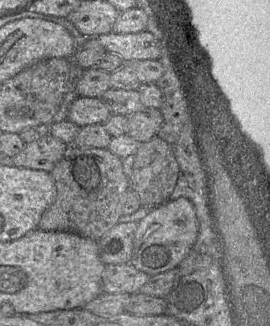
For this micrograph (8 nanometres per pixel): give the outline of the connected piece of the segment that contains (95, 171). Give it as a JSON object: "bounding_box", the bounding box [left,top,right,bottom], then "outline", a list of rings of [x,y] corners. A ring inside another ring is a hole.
{"bounding_box":[38,145,129,241],"outline":[[[69,145],[63,158],[50,172],[57,196],[42,215],[38,229],[51,232],[72,232],[99,241],[120,223],[129,180],[124,174],[122,159],[107,148],[80,148]]]}

